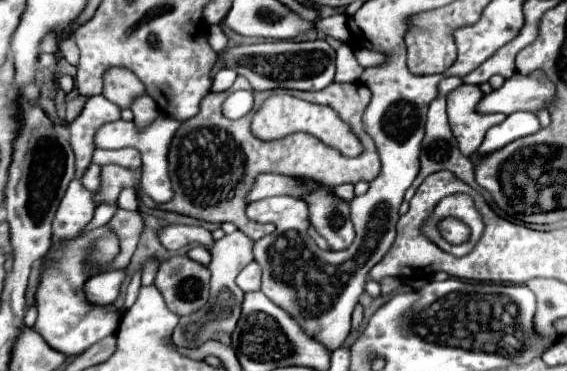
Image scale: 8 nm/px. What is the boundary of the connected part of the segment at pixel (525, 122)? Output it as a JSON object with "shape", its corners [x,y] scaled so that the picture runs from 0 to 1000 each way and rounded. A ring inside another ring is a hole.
{"shape":[[[907,302],[899,313],[892,313],[889,329],[868,340],[857,356],[857,372],[847,394],[850,415],[861,415],[868,404],[878,404],[885,394],[892,394],[896,383],[917,372],[917,367],[931,367],[952,350],[952,329],[945,318],[945,307],[935,302]]]}

